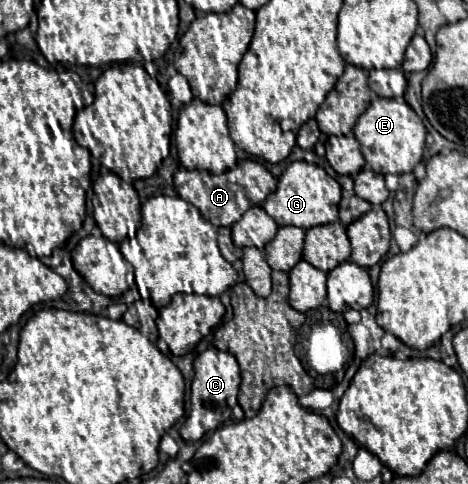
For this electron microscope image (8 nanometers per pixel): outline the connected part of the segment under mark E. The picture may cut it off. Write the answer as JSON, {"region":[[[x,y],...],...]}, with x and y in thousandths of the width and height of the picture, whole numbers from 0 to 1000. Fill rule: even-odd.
{"region":[[[799,202],[786,227],[769,240],[756,260],[756,281],[769,293],[769,310],[782,339],[812,360],[863,360],[880,355],[885,343],[906,322],[910,264],[893,236],[863,211],[846,202]]]}

